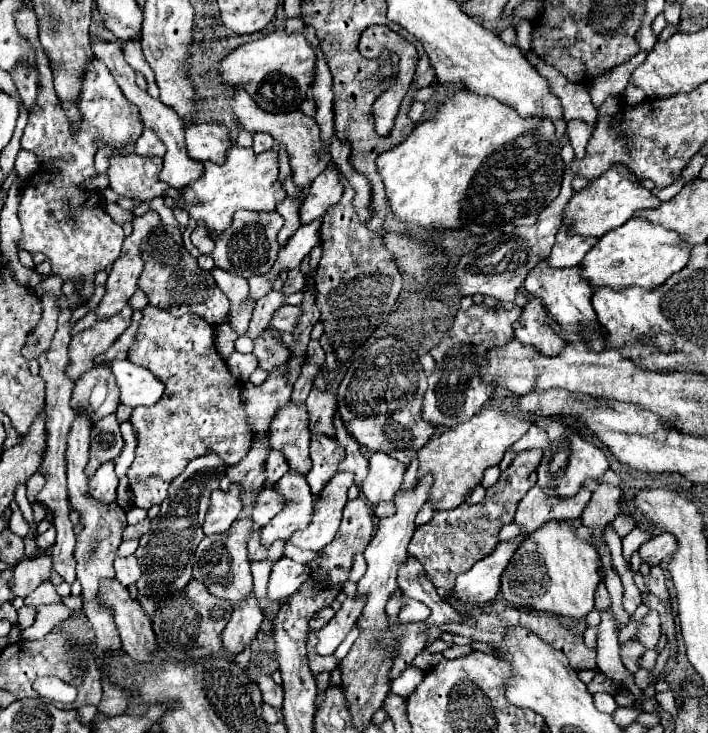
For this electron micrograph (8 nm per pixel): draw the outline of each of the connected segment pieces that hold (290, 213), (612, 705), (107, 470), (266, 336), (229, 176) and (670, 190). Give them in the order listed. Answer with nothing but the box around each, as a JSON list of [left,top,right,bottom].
[[277,187,309,245],[593,693,617,713],[89,461,119,505],[253,327,291,371],[173,145,285,241],[655,178,688,201]]

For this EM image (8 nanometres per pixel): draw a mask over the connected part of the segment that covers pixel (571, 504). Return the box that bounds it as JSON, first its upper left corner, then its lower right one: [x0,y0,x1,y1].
[513,485,591,533]

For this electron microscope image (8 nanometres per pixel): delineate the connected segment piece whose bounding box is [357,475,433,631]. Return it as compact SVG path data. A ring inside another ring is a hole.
M423 475L413 489L399 491L395 495L395 499L393 499L395 513L389 515L389 517L381 517L379 519L377 531L375 531L371 543L367 545L367 549L363 551L365 561L367 561L367 571L357 581L357 591L359 591L359 595L367 595L367 603L365 603L363 613L361 613L359 621L357 621L359 629L365 627L365 629L383 631L389 625L387 617L385 617L385 603L389 601L389 597L399 587L397 585L397 573L399 573L399 567L403 565L403 561L407 561L407 545L409 545L409 541L413 537L413 531L415 531L415 515L421 509L421 505L427 501L431 483L433 483L433 475Z

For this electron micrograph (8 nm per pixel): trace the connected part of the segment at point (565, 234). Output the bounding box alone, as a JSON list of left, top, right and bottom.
[549,225,597,267]

